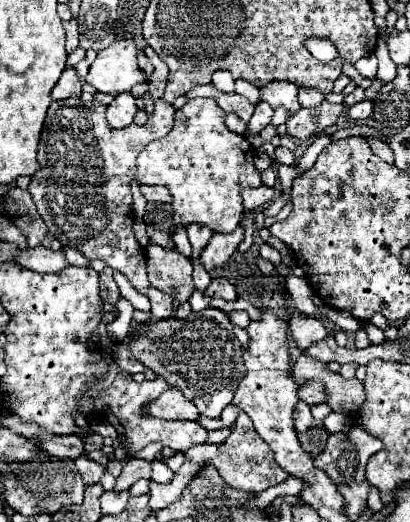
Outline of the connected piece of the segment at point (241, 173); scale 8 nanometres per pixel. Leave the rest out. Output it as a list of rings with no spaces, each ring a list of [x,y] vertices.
[[[193,98],[183,108],[175,112],[175,126],[171,132],[151,142],[139,156],[137,156],[137,184],[161,184],[167,186],[173,196],[173,218],[175,226],[183,224],[189,226],[191,222],[203,222],[213,232],[229,234],[233,232],[241,218],[243,218],[243,204],[241,204],[241,190],[245,186],[259,186],[261,174],[257,172],[253,160],[255,160],[255,148],[247,142],[247,138],[233,134],[225,126],[225,112],[217,106],[213,98]]]

